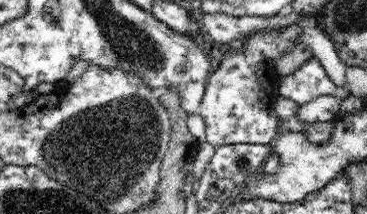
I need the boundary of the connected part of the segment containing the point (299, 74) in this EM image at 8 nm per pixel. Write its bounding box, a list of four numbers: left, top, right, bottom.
[277,55,350,107]

